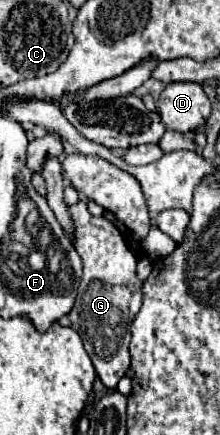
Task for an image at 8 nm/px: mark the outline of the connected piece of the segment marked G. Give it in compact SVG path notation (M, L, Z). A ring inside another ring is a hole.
M80 199L70 207L76 227L76 251L84 263L84 275L68 317L72 329L82 337L98 377L108 389L116 389L116 383L130 369L130 323L142 307L142 283L136 277L136 257L126 247L120 231L108 219L90 215L86 205L88 199Z

